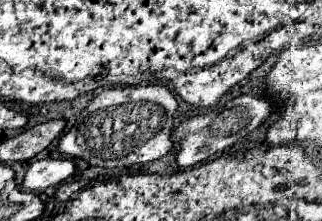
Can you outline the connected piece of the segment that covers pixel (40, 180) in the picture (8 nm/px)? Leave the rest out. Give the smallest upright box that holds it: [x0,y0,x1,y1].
[22,158,74,192]

